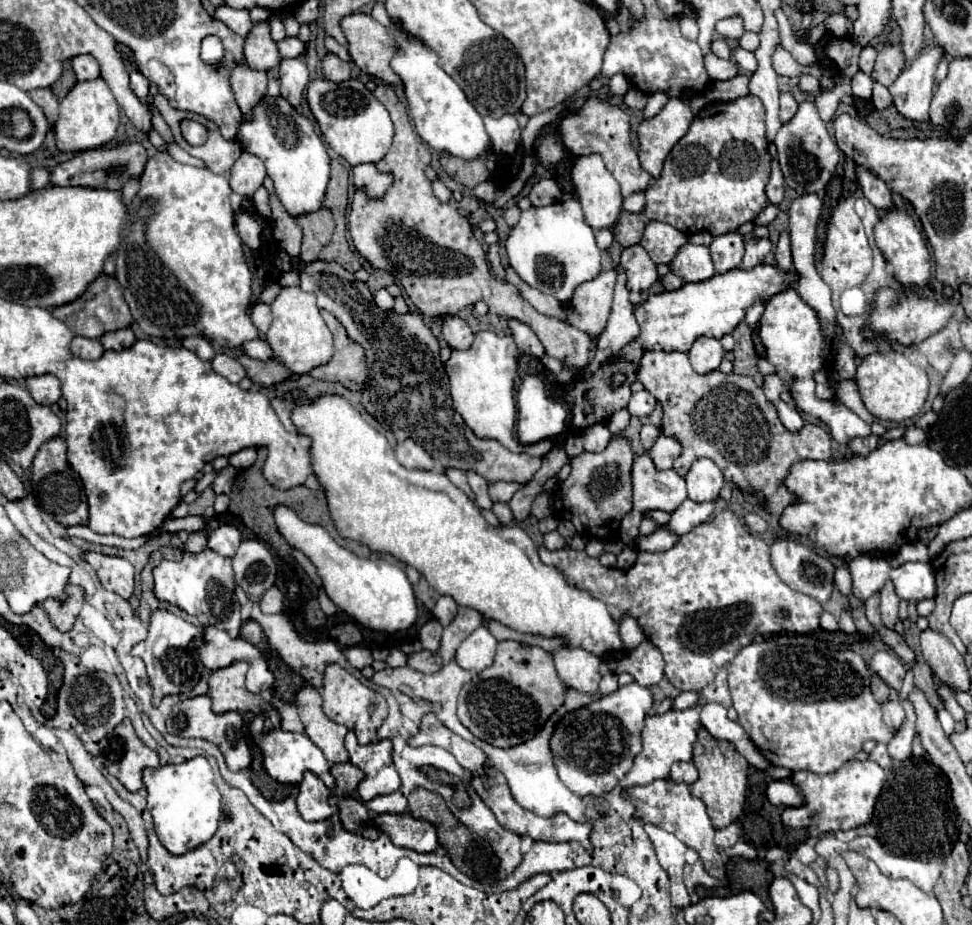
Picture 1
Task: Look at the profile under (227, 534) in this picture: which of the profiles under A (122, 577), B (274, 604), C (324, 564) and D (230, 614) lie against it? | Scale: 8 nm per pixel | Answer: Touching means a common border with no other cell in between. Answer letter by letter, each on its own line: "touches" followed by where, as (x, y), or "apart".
A: apart
B: apart
C: apart
D: touches (218, 553)

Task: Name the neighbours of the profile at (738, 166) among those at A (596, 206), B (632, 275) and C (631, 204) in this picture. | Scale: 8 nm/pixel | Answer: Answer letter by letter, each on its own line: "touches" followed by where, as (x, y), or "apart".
A: touches (617, 218)
B: touches (631, 244)
C: touches (641, 210)

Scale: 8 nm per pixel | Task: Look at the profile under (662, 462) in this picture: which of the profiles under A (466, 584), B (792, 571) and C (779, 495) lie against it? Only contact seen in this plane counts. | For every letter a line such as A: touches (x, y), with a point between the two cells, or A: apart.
A: apart
B: apart
C: touches (678, 442)

